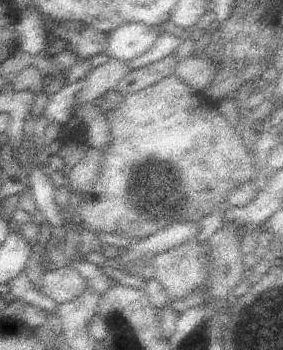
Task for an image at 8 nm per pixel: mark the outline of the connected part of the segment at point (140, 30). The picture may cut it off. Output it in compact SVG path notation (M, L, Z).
M125 24L123 28L121 28L121 26L115 26L113 30L109 30L104 36L105 54L108 57L125 60L125 62L137 58L137 56L141 56L143 52L149 50L163 31L166 31L163 30L162 27L163 26L145 26L145 24Z

